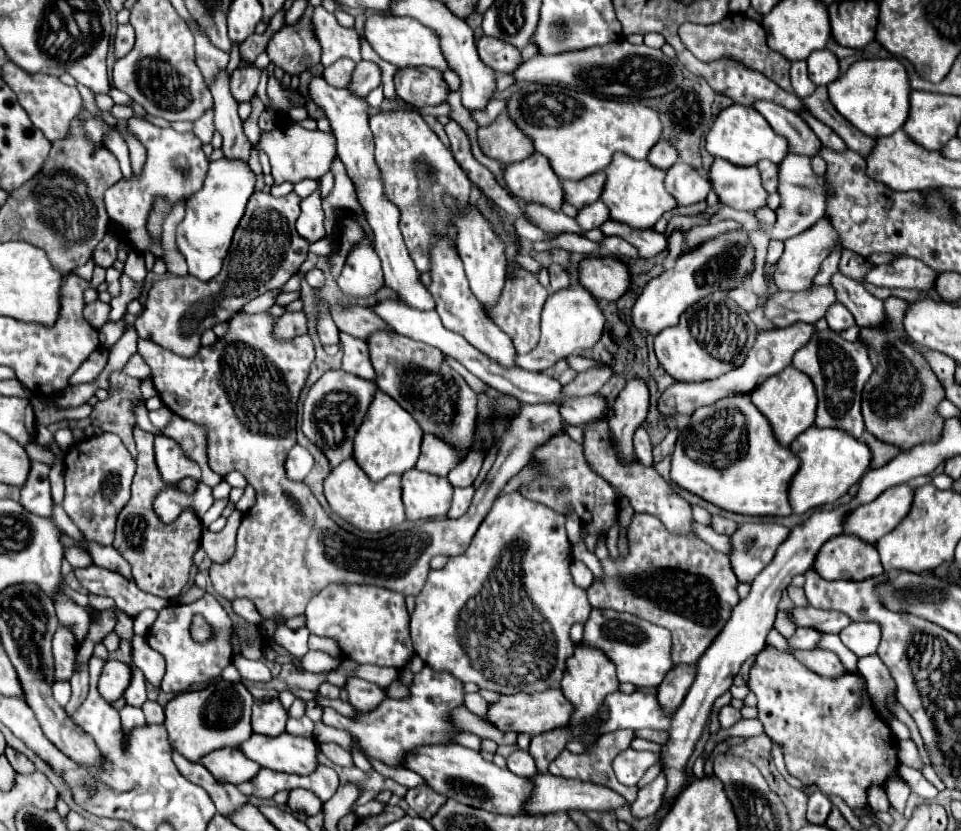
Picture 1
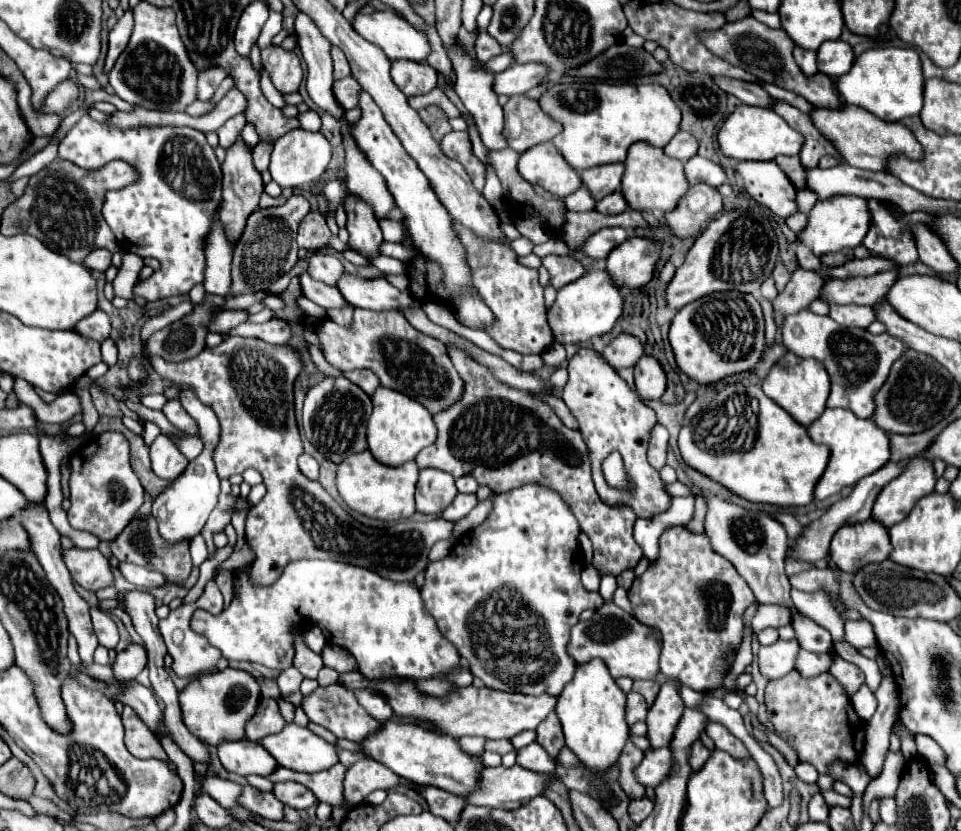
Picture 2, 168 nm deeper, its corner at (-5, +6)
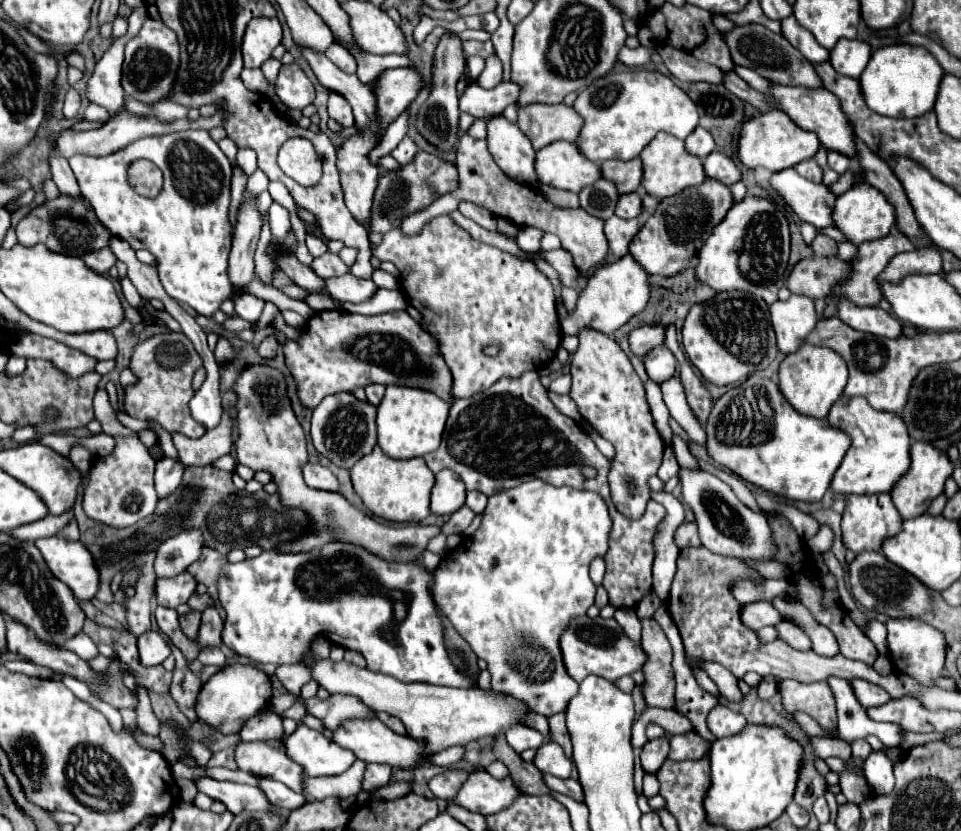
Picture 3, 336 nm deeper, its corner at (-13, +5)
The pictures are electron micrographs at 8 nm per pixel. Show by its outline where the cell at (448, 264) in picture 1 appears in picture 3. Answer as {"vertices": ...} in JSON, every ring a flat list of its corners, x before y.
{"vertices":[[300,46,300,54,306,58,308,66,312,68,318,82,326,90,336,92,336,94,340,94,340,96,344,96,348,100,348,104,354,110,356,126,362,128,362,126,374,122,374,118,376,118,376,100,374,100,370,84,362,84,356,78,356,74,342,72,324,54,320,54,320,52,312,50,312,48]]}

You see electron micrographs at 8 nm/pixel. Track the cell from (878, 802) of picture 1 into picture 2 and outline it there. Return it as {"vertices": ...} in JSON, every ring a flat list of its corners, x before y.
{"vertices":[[892,677,882,679,880,689,876,691,876,699,878,699,878,709,874,717,866,723,868,737,860,759,860,763,866,767,866,773,872,779,876,779,882,773,882,767,888,755,890,731,900,711,900,699,896,695,896,683]]}

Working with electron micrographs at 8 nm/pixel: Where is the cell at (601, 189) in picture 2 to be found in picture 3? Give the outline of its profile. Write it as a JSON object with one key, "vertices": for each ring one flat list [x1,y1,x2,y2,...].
{"vertices":[[606,160,600,164,602,176,616,182,620,194,636,192,642,184,642,160]]}

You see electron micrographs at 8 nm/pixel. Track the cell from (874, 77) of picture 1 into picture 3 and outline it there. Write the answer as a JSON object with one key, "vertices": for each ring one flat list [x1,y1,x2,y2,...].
{"vertices":[[892,44,872,52,872,58,860,76,860,84,864,100,874,112,890,118,916,118,934,108,942,76,942,66,924,46]]}

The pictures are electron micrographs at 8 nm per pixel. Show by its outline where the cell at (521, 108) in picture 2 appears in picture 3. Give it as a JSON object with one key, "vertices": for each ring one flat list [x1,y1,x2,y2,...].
{"vertices":[[530,104,518,110,518,128,528,136,534,150,556,140,576,142,582,124,582,116,566,104]]}

